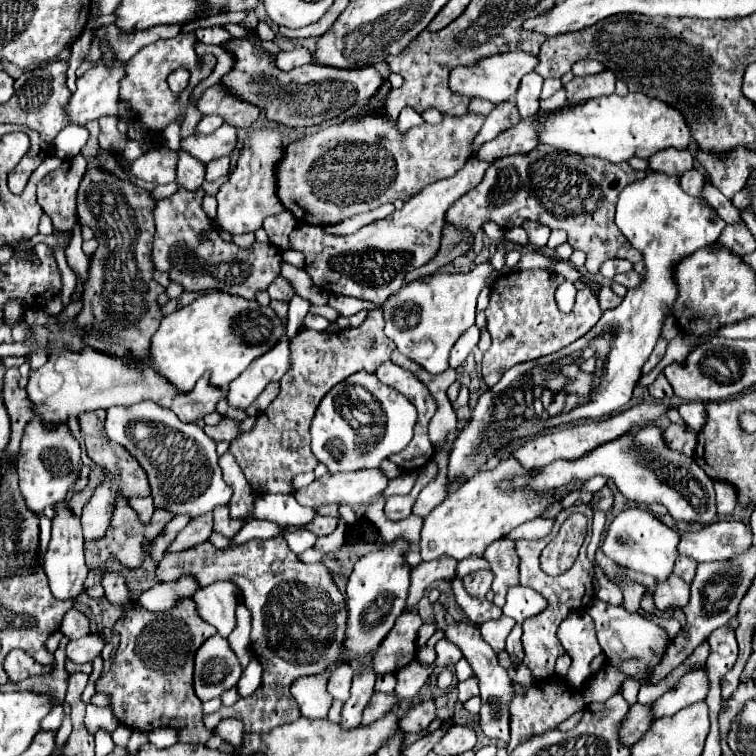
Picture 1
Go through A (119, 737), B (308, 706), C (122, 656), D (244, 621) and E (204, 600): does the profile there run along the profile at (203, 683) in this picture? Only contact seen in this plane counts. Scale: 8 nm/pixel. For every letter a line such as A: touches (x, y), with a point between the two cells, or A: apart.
A: apart
B: apart
C: touches (193, 669)
D: touches (234, 653)
E: touches (220, 635)

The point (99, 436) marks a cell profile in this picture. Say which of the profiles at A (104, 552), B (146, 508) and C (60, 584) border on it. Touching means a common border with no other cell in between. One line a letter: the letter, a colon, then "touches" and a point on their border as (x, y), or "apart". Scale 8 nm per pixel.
A: touches (109, 522)
B: touches (138, 496)
C: touches (81, 530)

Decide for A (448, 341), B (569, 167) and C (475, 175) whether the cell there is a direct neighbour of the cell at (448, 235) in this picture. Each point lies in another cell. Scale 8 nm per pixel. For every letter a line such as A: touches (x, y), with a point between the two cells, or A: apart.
A: touches (420, 277)
B: touches (461, 227)
C: touches (429, 260)

